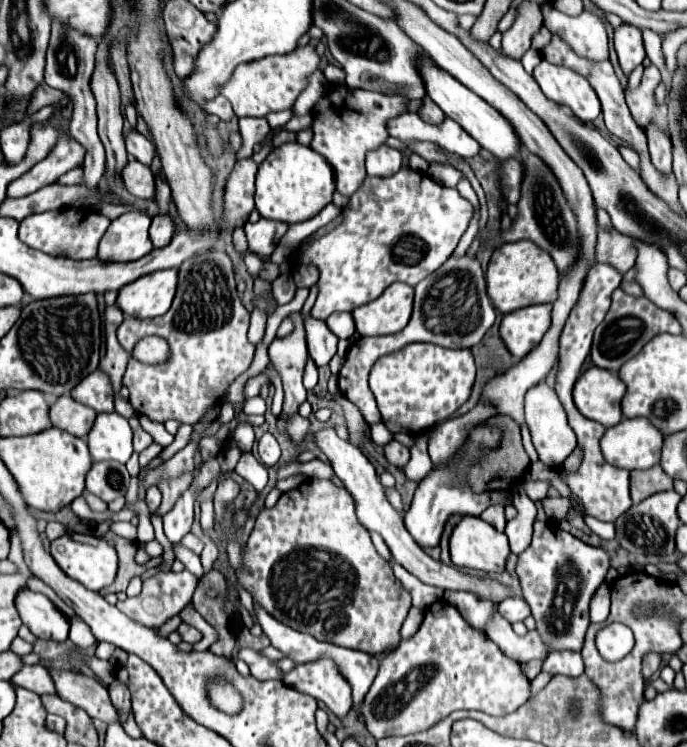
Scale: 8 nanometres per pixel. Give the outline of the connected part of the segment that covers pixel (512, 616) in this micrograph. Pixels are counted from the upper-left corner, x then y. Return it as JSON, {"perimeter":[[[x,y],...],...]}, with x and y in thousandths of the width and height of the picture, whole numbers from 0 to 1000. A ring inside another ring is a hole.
{"perimeter":[[[753,799],[738,802],[738,805],[726,807],[726,810],[723,810],[723,818],[726,818],[726,821],[729,821],[741,834],[761,831],[764,826],[770,826],[770,823],[773,823],[770,810],[767,810],[761,802],[753,802]]]}

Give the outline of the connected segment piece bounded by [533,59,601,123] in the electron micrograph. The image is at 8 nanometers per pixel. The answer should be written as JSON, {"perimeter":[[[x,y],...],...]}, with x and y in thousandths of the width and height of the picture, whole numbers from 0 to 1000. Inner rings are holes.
{"perimeter":[[[787,79],[776,95],[776,103],[796,133],[828,143],[846,162],[857,165],[875,154],[875,141],[866,122],[857,108],[837,95]]]}

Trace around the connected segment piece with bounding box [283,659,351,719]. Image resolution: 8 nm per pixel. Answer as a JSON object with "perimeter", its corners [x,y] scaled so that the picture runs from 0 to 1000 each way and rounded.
{"perimeter":[[[470,882],[432,890],[426,898],[412,904],[412,914],[470,938],[493,963],[511,952],[511,920],[499,906],[493,906],[485,885]]]}

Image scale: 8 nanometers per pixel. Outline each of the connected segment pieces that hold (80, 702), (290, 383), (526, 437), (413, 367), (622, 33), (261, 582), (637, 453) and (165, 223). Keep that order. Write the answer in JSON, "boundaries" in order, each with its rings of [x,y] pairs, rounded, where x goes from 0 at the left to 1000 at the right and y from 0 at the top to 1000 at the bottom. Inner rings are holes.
{"boundaries":[[[[74,896],[74,904],[89,936],[127,952],[132,963],[147,963],[156,971],[173,968],[173,954],[162,944],[156,922],[141,909],[127,906],[121,901],[100,901],[80,896]]],[[[424,419],[421,427],[426,430],[426,446],[400,454],[392,462],[392,483],[397,494],[406,499],[415,523],[415,556],[432,553],[435,542],[444,537],[444,518],[441,518],[441,497],[447,489],[447,459],[444,459],[444,440],[438,419]]],[[[761,569],[761,572],[757,572],[757,577],[758,577],[758,584],[760,584],[761,598],[764,604],[767,604],[767,609],[773,612],[773,617],[779,620],[779,617],[782,617],[782,606],[779,606],[779,601],[776,601],[771,577],[769,572],[764,572],[764,569]]],[[[601,459],[581,467],[578,473],[552,478],[537,502],[537,518],[549,534],[557,566],[572,580],[595,580],[595,582],[616,580],[630,569],[654,561],[683,534],[689,510],[691,510],[691,483],[686,483],[683,467],[662,470],[662,467],[648,467],[627,459]]],[[[904,33],[895,36],[895,68],[901,74],[901,84],[916,100],[936,79],[939,79],[939,66],[936,66],[936,52],[933,52],[933,39],[918,36],[918,33]]],[[[450,639],[432,655],[406,665],[403,676],[383,681],[354,735],[354,759],[342,764],[345,783],[365,794],[394,826],[464,858],[488,861],[537,877],[560,877],[581,863],[584,834],[598,813],[598,797],[575,775],[569,756],[549,740],[537,711],[523,700],[511,660],[482,644]]],[[[936,558],[904,561],[904,566],[886,572],[875,585],[881,617],[913,631],[956,622],[962,596],[965,582]]],[[[226,288],[217,304],[217,320],[223,325],[223,331],[237,331],[249,323],[255,312],[255,299],[249,296],[246,288]]]]}

